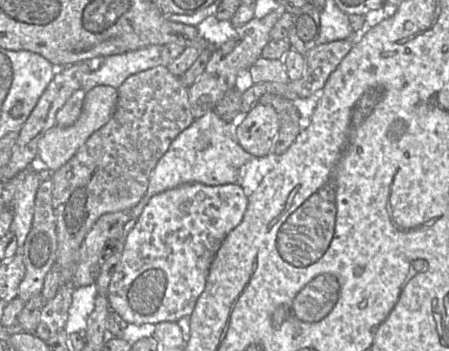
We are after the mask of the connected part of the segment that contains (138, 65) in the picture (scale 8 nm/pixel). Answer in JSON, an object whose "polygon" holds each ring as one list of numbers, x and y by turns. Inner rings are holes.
{"polygon":[[149,45,104,57,99,68,85,76,80,89,89,91,99,85,118,88,129,76,158,66,161,51,162,45]]}

